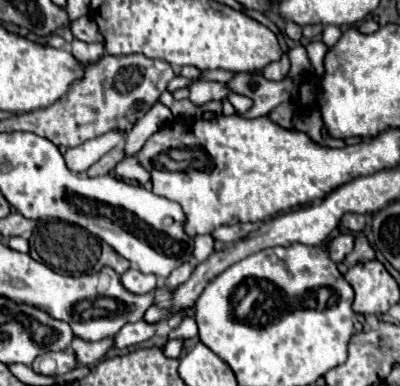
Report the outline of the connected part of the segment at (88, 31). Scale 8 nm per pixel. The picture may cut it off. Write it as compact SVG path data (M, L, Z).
M80 17L76 21L72 21L72 35L80 41L86 41L86 43L92 43L92 41L102 41L102 35L100 31L96 29L96 23L92 23L90 17Z

